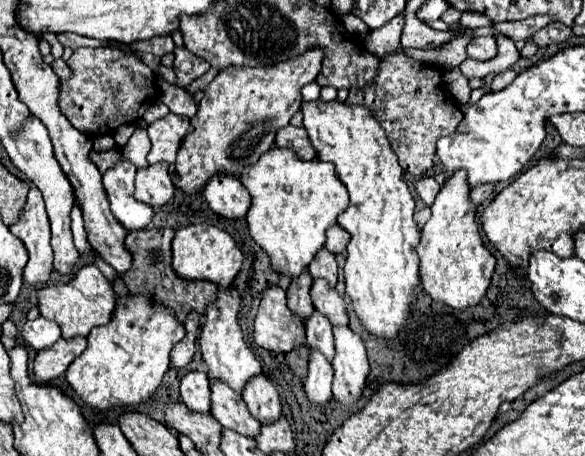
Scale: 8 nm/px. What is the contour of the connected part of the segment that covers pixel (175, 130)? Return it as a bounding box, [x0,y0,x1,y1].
[147,114,191,172]

